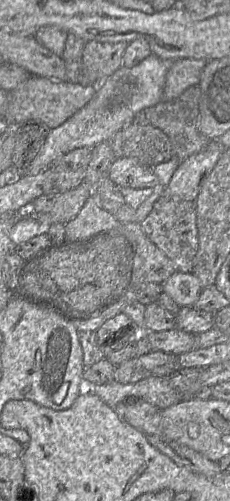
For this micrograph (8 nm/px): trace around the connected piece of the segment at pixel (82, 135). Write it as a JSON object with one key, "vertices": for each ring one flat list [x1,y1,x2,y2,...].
{"vertices":[[151,54,132,67,121,66,115,73,105,78,97,85,94,97,83,108,60,126,49,130,26,175,35,175,49,168,56,159,76,148,93,148,99,143,110,141,138,112,162,100,166,73,172,62]]}

